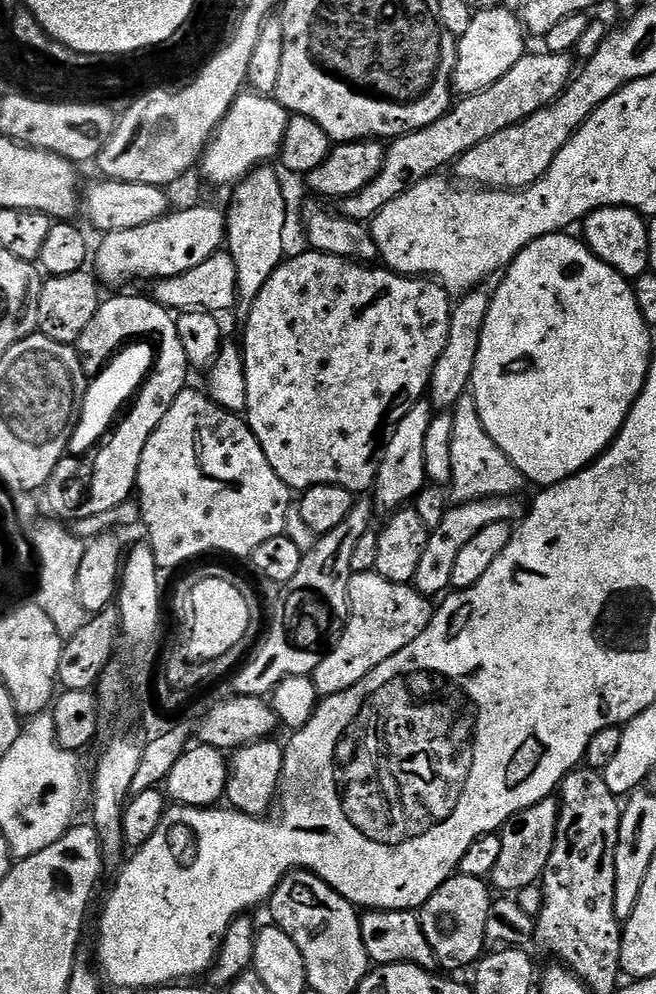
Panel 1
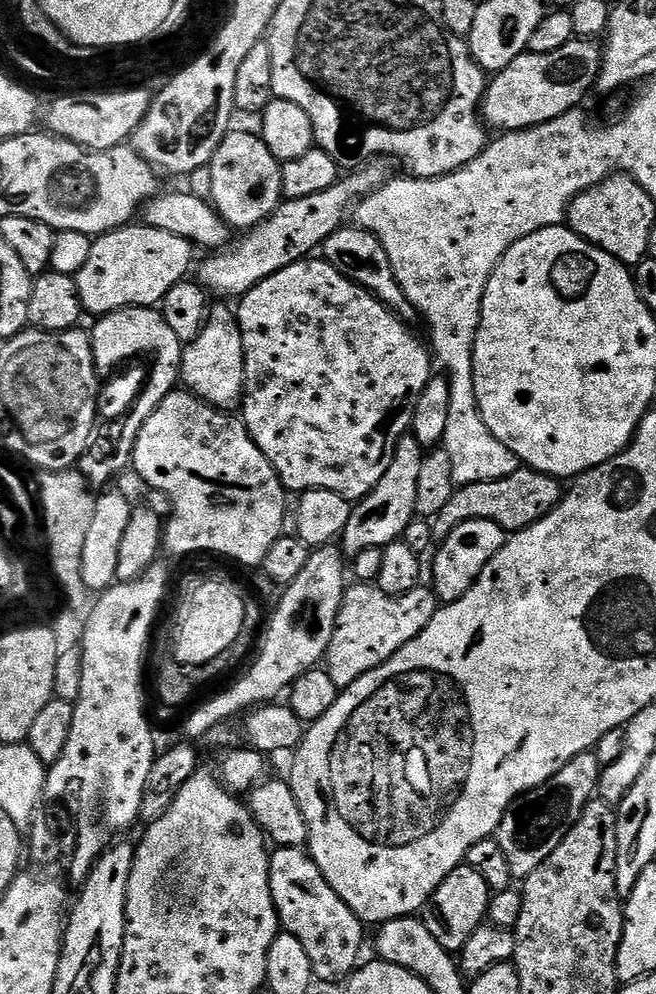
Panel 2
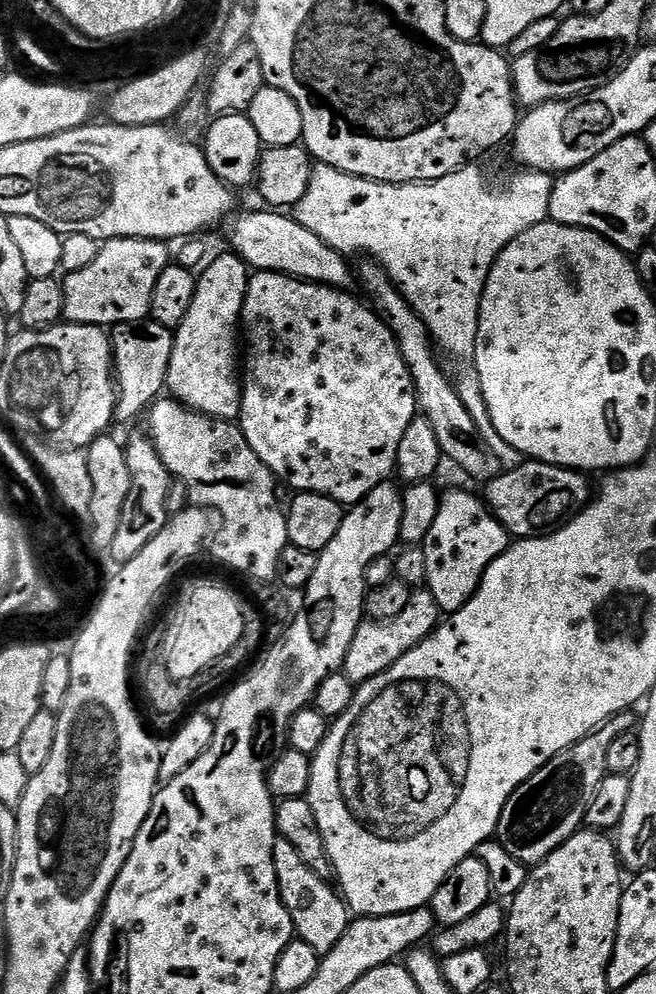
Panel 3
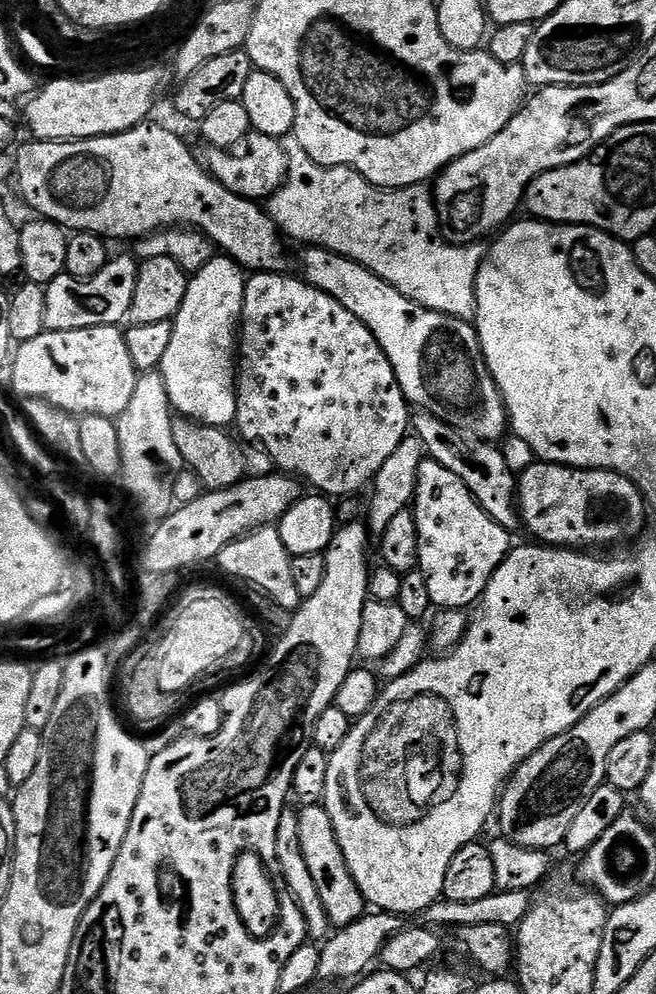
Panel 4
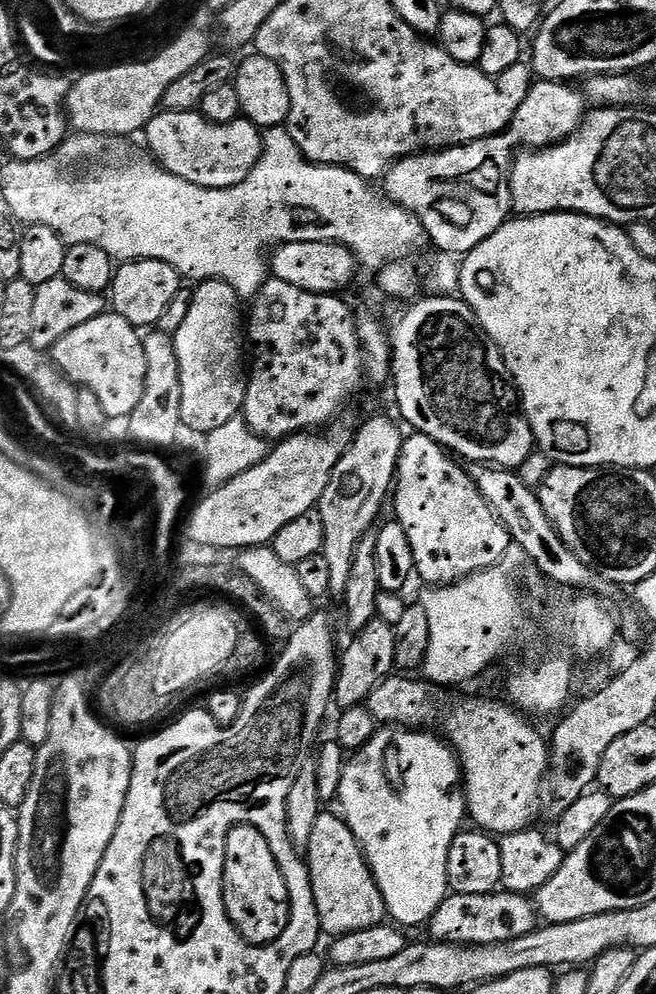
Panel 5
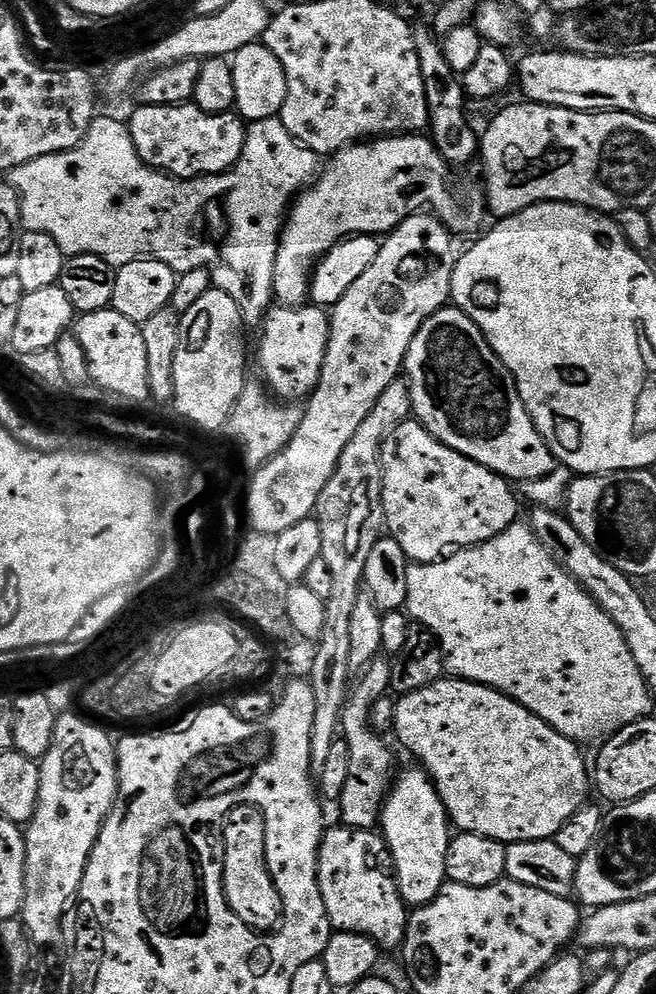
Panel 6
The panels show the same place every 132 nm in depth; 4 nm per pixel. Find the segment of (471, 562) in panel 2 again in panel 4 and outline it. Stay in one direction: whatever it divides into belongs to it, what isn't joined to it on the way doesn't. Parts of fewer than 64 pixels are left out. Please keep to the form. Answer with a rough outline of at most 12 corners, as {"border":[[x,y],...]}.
{"border":[[418,472],[418,571],[440,610],[471,609],[513,537],[458,474]]}

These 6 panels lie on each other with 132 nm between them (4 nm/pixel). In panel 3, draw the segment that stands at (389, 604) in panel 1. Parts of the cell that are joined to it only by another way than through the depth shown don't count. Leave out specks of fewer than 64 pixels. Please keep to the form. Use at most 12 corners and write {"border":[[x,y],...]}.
{"border":[[426,588],[390,621],[363,621],[343,672],[361,684],[435,631]]}

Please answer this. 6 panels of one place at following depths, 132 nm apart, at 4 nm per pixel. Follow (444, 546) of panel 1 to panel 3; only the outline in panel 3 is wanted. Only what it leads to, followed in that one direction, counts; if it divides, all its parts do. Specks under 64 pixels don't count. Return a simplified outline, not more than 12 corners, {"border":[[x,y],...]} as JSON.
{"border":[[540,460],[487,481],[516,538],[547,534],[590,499],[589,477]]}

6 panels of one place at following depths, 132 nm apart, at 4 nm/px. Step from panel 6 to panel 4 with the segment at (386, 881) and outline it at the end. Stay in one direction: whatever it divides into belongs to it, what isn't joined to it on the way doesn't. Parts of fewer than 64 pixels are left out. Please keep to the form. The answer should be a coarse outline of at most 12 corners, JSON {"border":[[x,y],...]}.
{"border":[[301,807],[298,842],[333,929],[365,915],[330,814]]}

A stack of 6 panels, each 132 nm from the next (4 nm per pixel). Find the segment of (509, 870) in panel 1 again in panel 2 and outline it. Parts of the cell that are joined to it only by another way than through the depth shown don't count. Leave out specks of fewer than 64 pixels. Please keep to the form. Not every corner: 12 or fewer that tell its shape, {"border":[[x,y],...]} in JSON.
{"border":[[578,754],[506,810],[494,839],[513,877],[538,870],[597,795]]}

